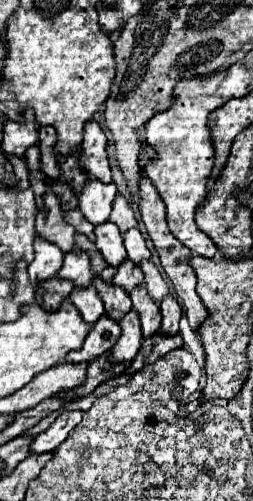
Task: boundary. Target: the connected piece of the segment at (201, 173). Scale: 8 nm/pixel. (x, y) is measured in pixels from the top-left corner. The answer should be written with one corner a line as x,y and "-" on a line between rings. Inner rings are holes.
215,76
191,78
191,80
181,80
175,86
173,94
175,94
173,106
165,112
155,114
145,124
147,142
157,152
157,160
149,162
145,174
151,178
161,200
165,202
167,226
171,234
183,246
187,246
195,256
213,258
217,246
211,242
211,238
205,232
197,228
195,212
207,196
207,180
213,168
213,146
207,128
207,116
225,104
225,88
221,88
221,82
215,82

